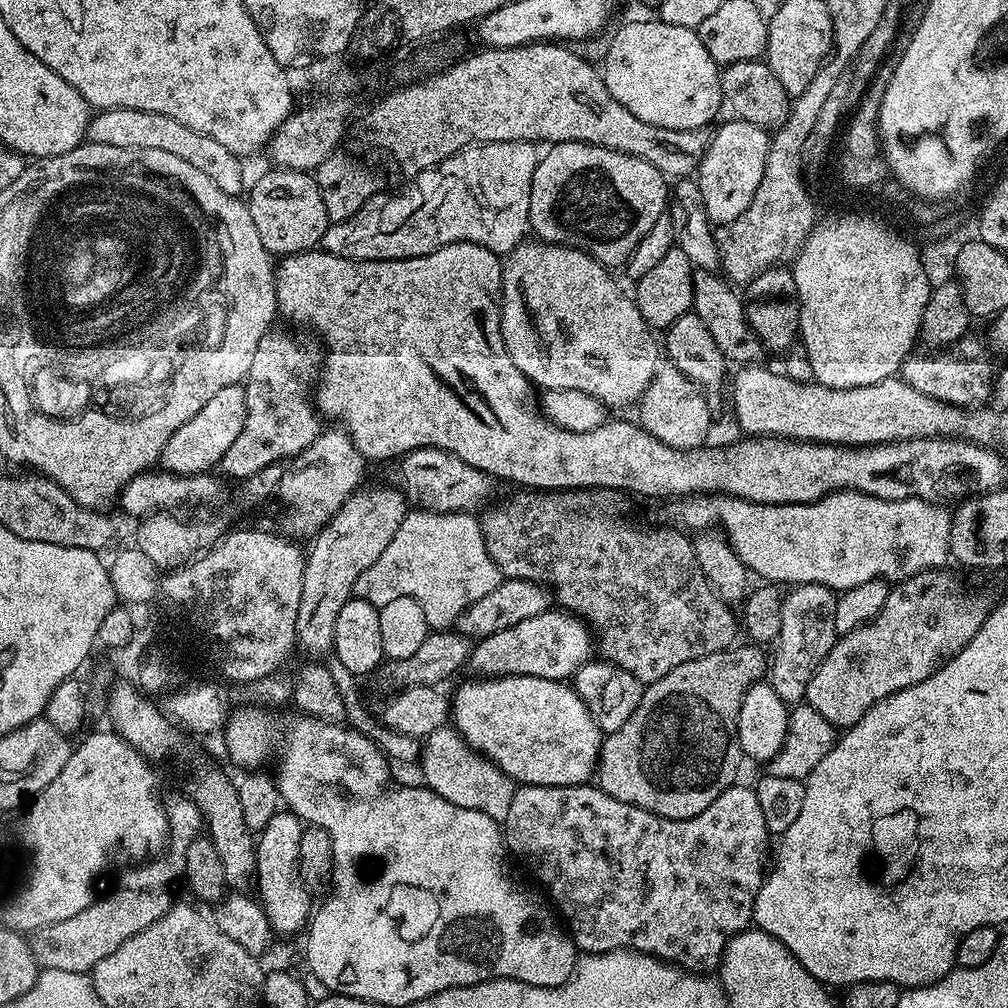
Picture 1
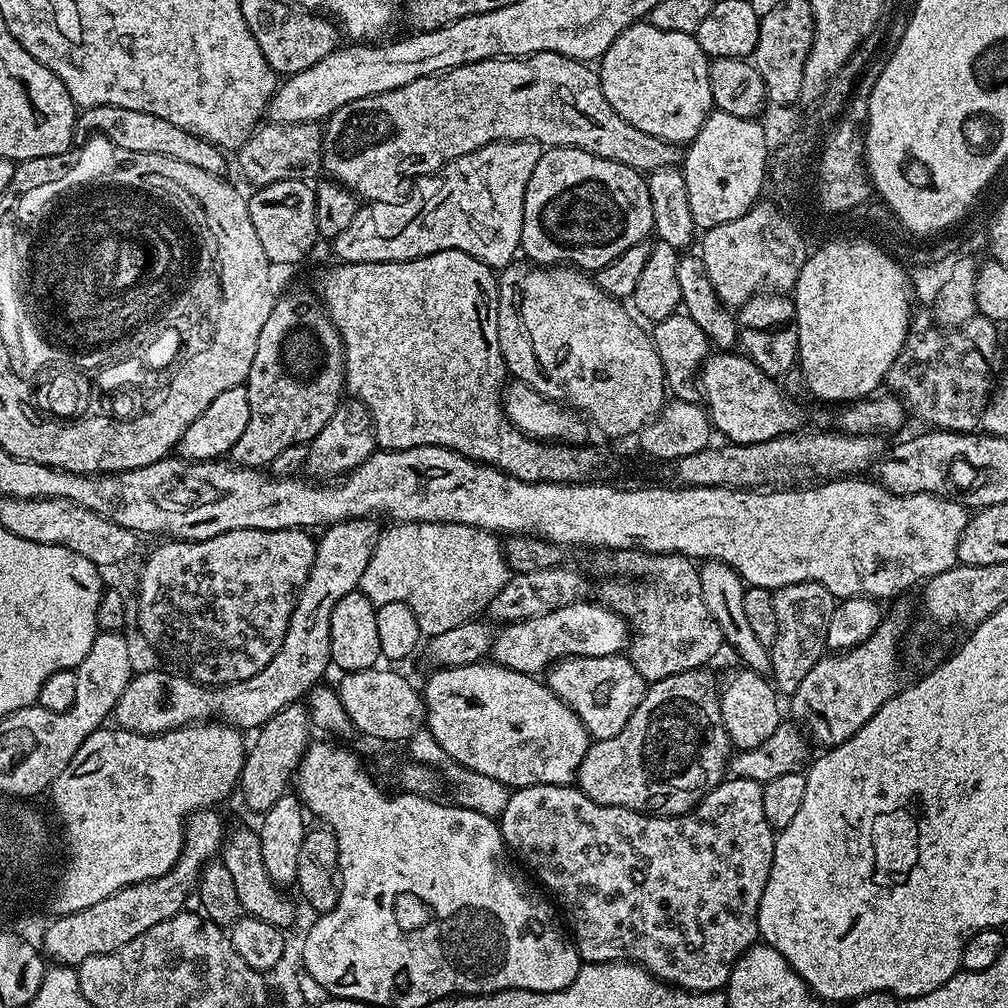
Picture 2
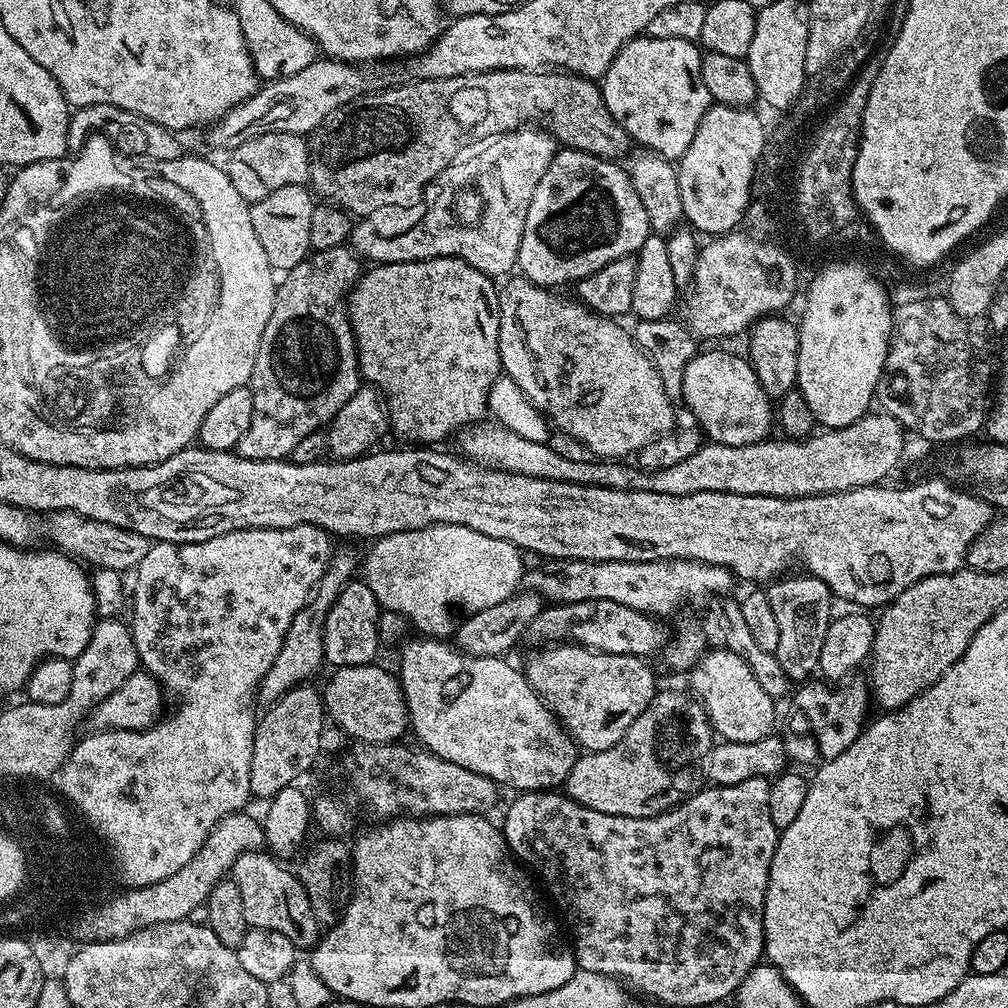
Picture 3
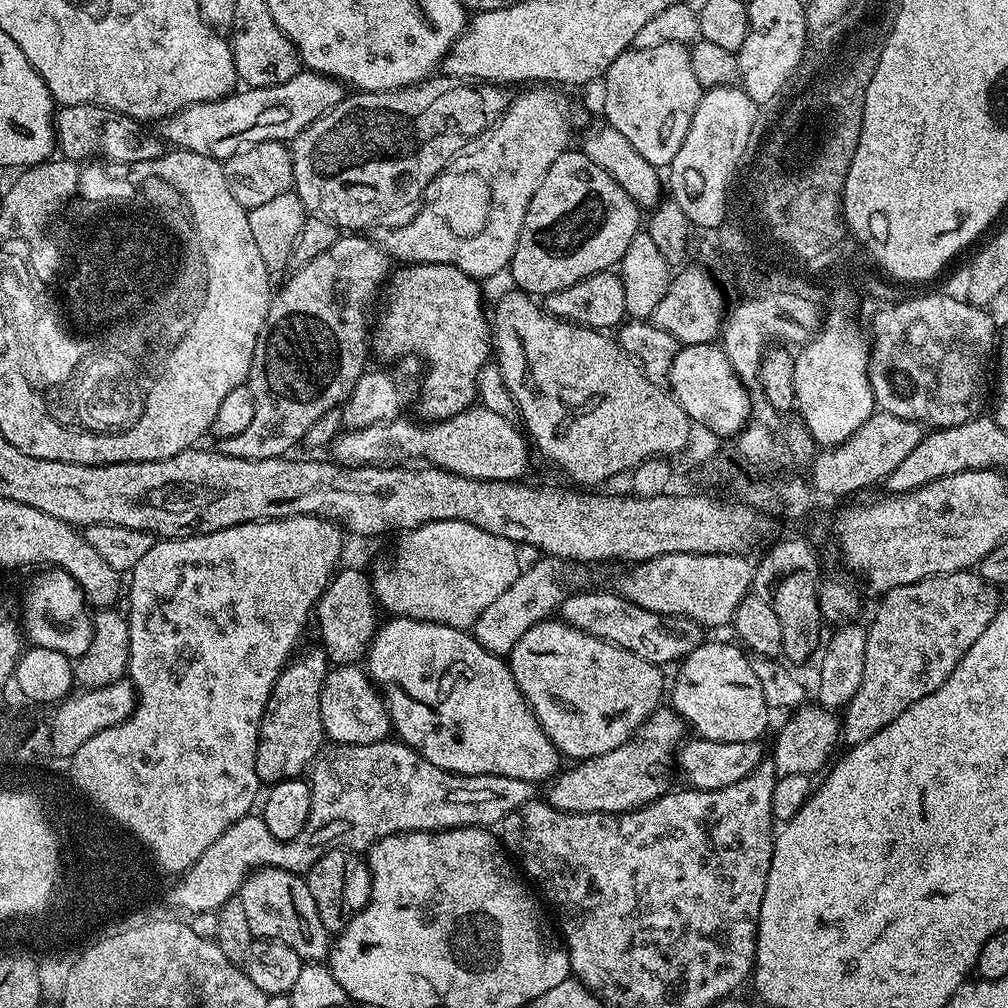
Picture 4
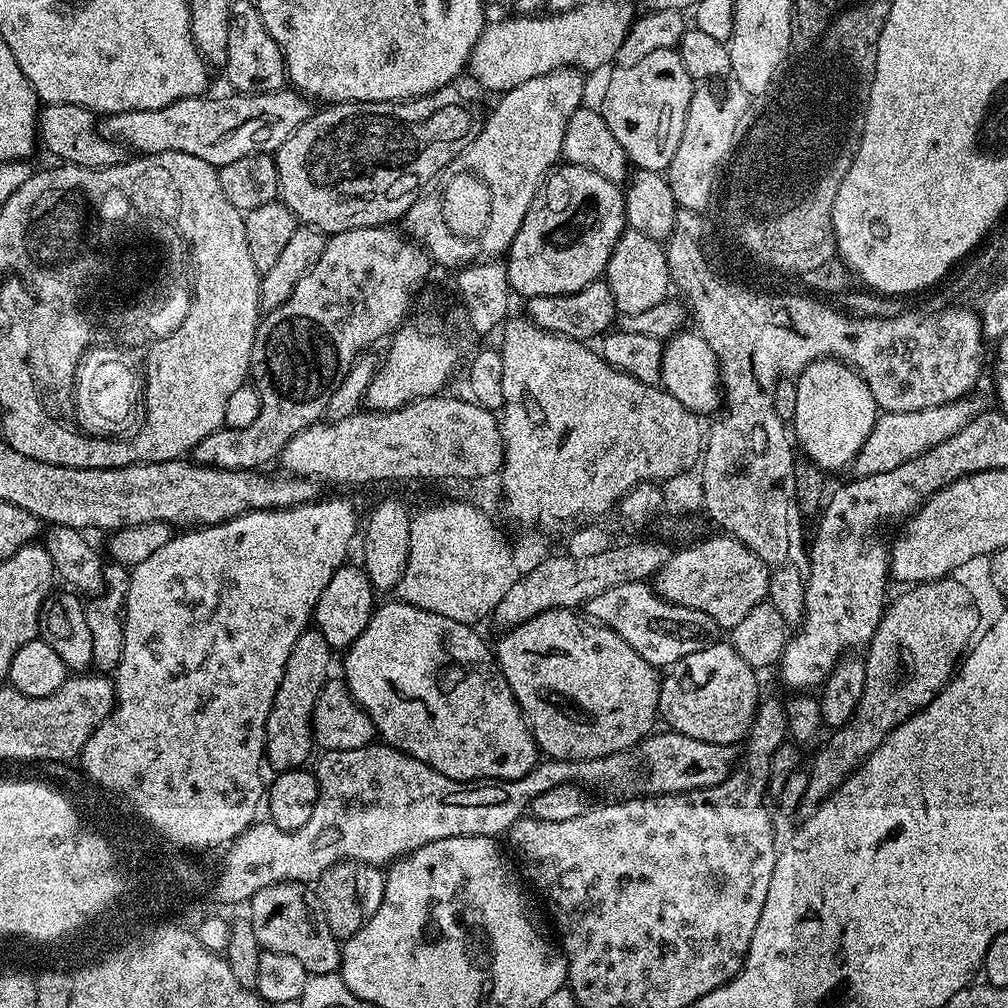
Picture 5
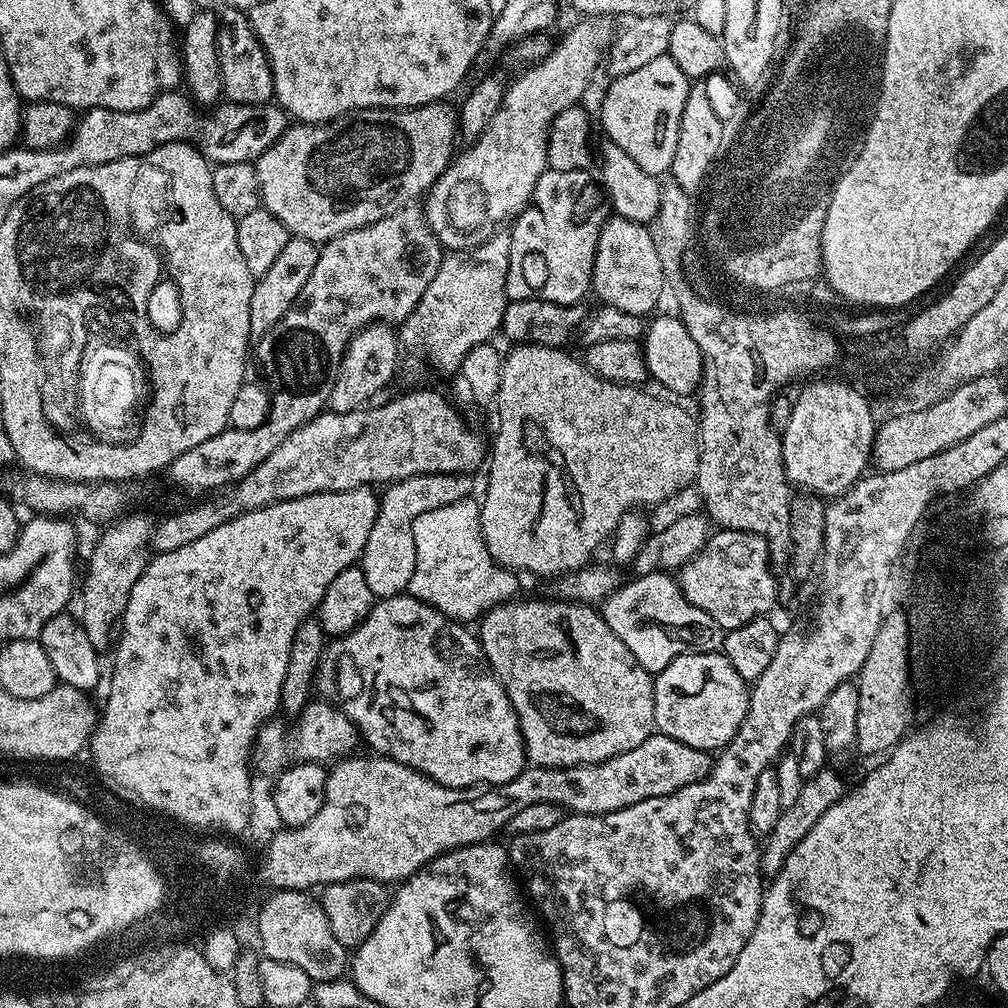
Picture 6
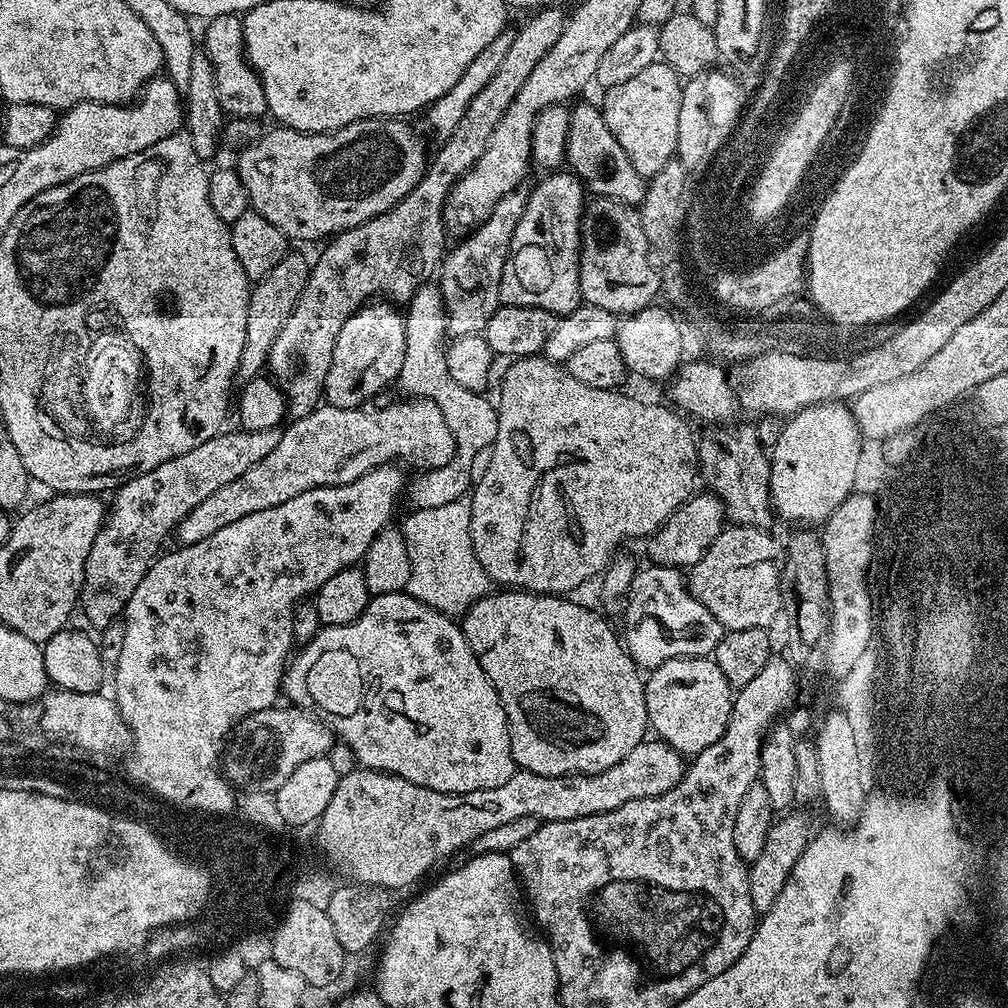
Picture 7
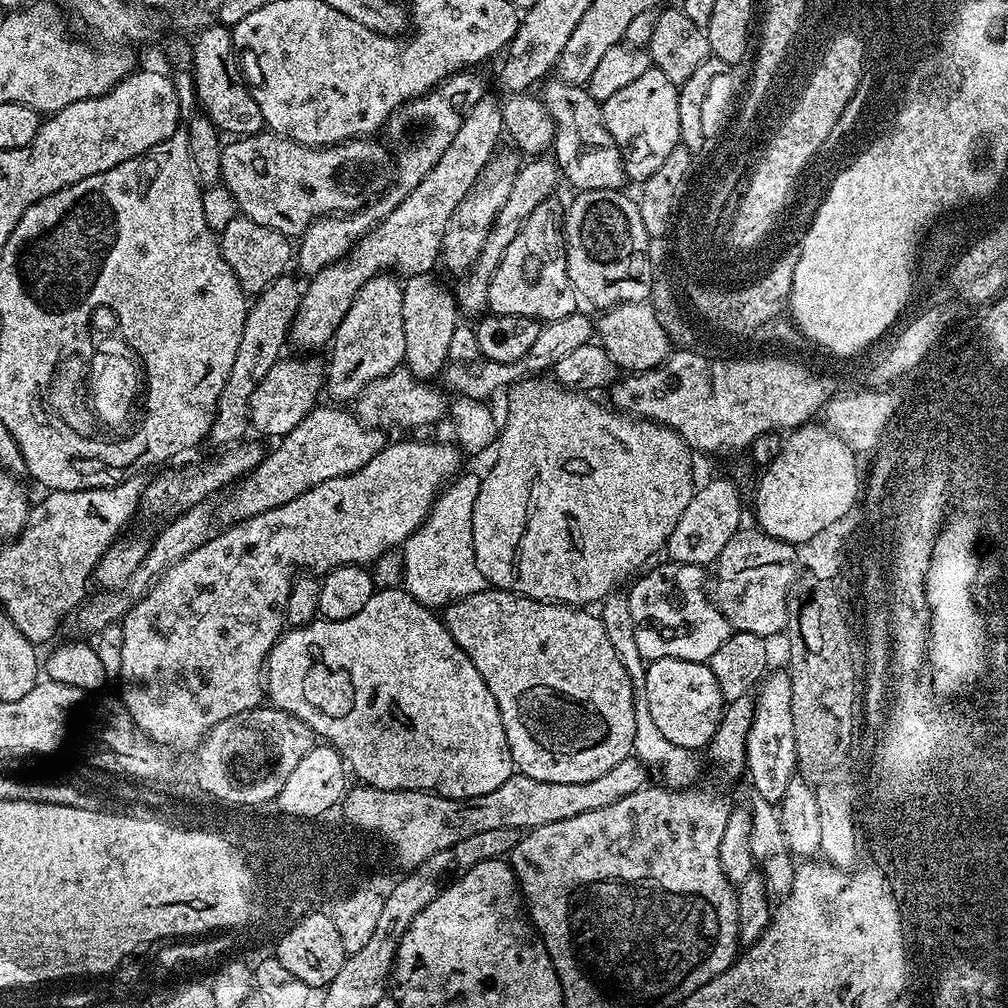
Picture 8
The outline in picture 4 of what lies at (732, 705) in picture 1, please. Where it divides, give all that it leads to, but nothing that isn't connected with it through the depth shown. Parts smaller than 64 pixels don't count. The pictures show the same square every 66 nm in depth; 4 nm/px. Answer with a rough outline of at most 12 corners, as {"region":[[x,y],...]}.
{"region":[[671,707],[622,746],[565,767],[547,803],[632,812],[669,791],[685,739]]}

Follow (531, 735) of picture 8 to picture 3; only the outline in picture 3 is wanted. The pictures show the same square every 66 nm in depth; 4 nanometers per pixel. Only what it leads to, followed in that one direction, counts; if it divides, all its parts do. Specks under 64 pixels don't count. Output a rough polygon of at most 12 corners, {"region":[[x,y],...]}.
{"region":[[541,647],[522,671],[584,752],[658,691],[647,659]]}

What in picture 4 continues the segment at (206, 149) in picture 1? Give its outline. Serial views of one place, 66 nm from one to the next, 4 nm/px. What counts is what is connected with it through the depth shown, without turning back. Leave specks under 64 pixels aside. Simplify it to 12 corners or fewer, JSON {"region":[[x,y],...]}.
{"region":[[97,104],[63,105],[59,155],[73,162],[159,161],[141,121]]}

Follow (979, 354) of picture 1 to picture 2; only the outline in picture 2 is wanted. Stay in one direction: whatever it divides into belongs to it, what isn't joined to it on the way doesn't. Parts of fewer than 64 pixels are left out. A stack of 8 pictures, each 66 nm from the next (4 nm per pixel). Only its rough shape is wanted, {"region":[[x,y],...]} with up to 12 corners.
{"region":[[911,321],[886,384],[941,432],[975,432],[997,321]]}

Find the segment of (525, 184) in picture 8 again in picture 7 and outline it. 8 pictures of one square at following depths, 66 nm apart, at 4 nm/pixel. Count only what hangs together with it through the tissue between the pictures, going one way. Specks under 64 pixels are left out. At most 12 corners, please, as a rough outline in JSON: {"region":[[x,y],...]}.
{"region":[[529,189],[503,196],[438,269],[448,332],[483,333]]}

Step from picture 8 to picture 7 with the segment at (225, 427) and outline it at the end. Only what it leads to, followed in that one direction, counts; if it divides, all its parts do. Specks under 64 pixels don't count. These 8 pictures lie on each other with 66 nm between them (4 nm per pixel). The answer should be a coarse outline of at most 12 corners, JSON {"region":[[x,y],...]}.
{"region":[[289,251],[251,285],[236,380],[265,371],[312,264]]}

